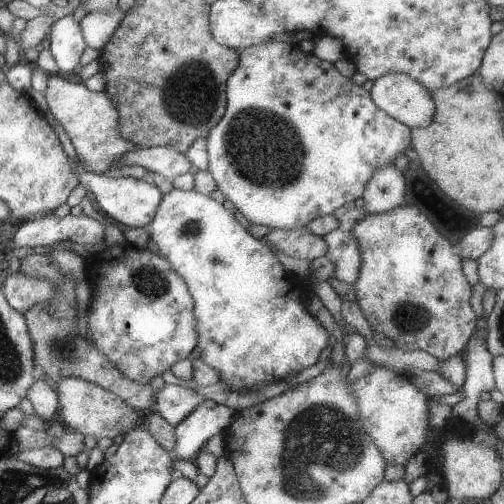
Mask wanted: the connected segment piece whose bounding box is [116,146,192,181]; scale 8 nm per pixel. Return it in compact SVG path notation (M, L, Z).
M155 146L152 148L140 147L132 152L124 154L116 167L121 166L142 166L151 173L157 172L168 181L188 173L191 162L186 158L185 153L178 152L169 146Z

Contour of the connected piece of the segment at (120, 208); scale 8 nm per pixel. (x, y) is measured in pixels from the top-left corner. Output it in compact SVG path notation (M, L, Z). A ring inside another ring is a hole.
M54 116L53 118L48 122L52 122L52 124L56 126L58 139L60 140L66 155L68 155L71 160L78 163L77 170L80 174L79 185L81 185L86 191L90 191L94 194L95 207L103 210L106 214L108 214L108 216L114 218L116 222L120 222L120 224L124 224L124 226L127 226L128 228L142 228L154 221L155 214L158 212L159 206L162 204L160 200L163 200L162 194L160 194L158 187L156 187L154 183L145 181L143 178L114 178L105 175L97 175L94 172L86 171L77 156L74 145L70 142L70 138L68 138L64 128L62 128L62 124L60 124Z

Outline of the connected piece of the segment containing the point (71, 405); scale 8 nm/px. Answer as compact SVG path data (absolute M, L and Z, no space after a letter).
M62 378L54 388L60 402L56 417L69 430L76 430L84 436L92 435L97 439L106 437L114 440L116 436L125 436L133 428L138 428L136 426L139 418L137 410L124 402L119 395L104 390L104 387L81 378Z

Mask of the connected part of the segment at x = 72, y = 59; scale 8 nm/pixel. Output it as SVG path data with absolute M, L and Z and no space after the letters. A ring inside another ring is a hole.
M72 14L58 19L48 34L50 37L50 50L59 70L72 72L80 62L80 56L87 47L82 36L82 26L74 19Z

